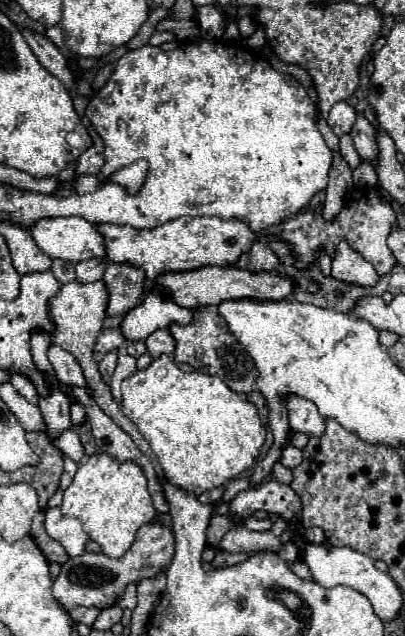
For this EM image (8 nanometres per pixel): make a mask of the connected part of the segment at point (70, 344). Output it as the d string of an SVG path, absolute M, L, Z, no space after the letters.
M98 280L98 282L92 282L92 284L80 284L80 282L62 284L60 290L58 290L58 294L50 300L50 302L52 302L52 304L50 304L50 306L52 306L52 310L50 310L50 312L52 312L52 320L54 320L54 324L56 324L56 332L52 334L52 342L58 344L62 350L70 352L70 354L78 360L78 364L82 366L84 376L86 376L86 380L88 380L88 388L90 388L90 392L92 392L94 402L96 402L124 432L128 432L128 434L132 436L132 440L136 442L136 446L152 460L152 464L154 464L154 468L156 468L156 474L162 478L164 472L162 472L162 468L160 468L160 464L158 464L158 458L154 456L152 448L150 448L148 442L142 438L142 434L138 432L136 424L134 424L130 418L126 418L126 416L122 414L122 410L120 410L120 402L122 402L120 384L122 384L122 380L130 378L130 376L136 372L136 360L134 360L132 356L128 356L128 354L120 354L118 366L116 366L116 374L112 376L110 386L108 386L108 384L102 380L102 376L100 376L100 372L98 372L98 364L96 364L94 354L92 354L92 352L94 352L94 340L96 340L96 336L98 336L98 332L102 330L102 324L104 324L104 320L106 320L108 298L110 298L110 294L108 294L108 288L106 288L104 280Z

